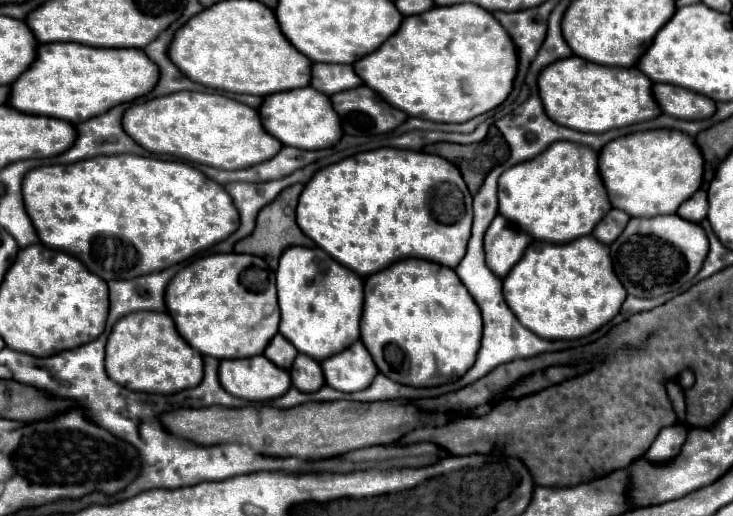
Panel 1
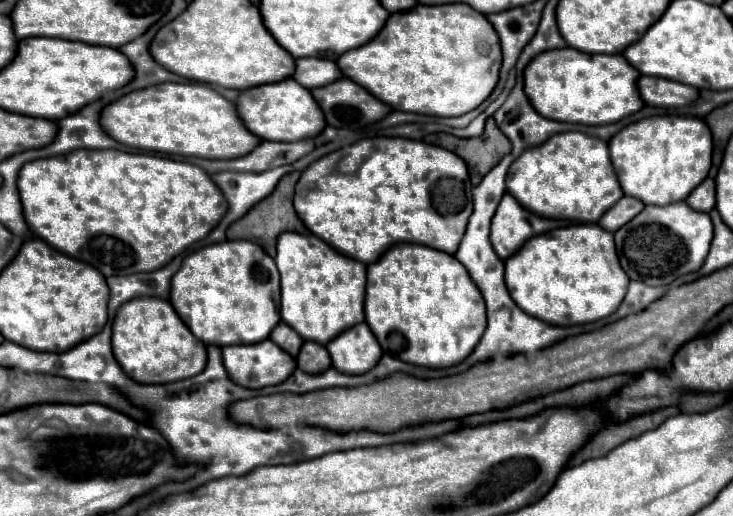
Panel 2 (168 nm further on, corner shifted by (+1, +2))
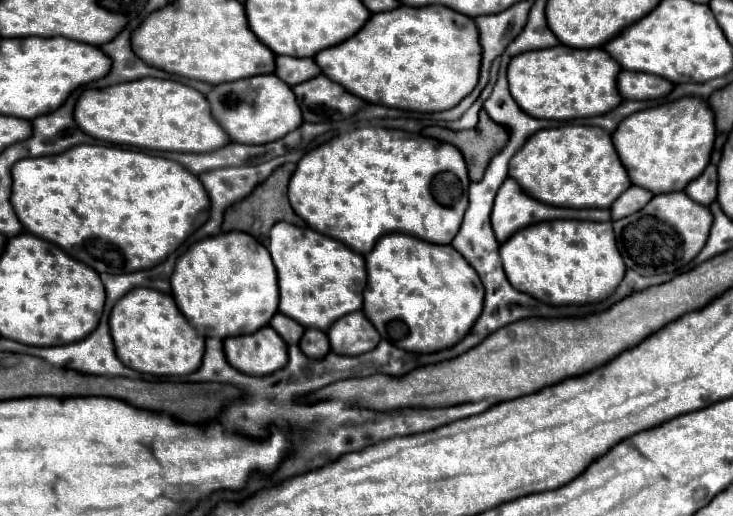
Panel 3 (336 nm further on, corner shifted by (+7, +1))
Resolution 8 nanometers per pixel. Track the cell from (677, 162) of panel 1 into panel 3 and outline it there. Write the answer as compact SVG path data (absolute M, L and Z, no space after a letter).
M679 99L679 101L663 103L659 107L651 107L651 109L625 117L611 137L613 137L615 151L627 169L631 185L647 189L653 195L683 191L709 165L709 157L711 157L713 141L715 141L713 115L709 113L709 105L705 105L705 101L701 99Z

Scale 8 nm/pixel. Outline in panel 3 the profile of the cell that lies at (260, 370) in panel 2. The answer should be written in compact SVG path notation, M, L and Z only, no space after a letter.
M271 327L249 337L229 337L223 345L229 365L251 377L267 377L287 365L287 345Z

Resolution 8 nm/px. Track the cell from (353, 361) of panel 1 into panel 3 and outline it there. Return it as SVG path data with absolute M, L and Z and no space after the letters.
M363 311L351 313L349 317L341 317L333 329L327 333L331 351L343 357L357 357L369 353L381 341L379 333L373 329L371 321L363 315Z

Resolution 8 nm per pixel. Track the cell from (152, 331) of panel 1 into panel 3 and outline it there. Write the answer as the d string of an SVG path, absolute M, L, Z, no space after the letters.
M131 289L113 307L109 327L115 353L129 369L157 377L179 377L201 367L205 339L195 333L193 325L189 325L189 321L177 309L171 295L157 293L155 289Z

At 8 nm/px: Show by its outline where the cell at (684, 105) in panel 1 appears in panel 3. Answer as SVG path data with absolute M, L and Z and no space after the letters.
M621 71L621 77L617 77L617 83L621 89L621 97L635 99L635 101L649 101L649 97L663 99L673 91L671 81L665 81L663 77L649 77L649 73L625 73L625 71Z

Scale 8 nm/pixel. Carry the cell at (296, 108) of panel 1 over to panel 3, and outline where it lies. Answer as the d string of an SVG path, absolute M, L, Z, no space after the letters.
M275 75L249 77L245 81L231 81L229 85L215 85L207 99L211 103L213 117L221 123L221 127L235 143L265 145L283 139L303 123L295 93Z

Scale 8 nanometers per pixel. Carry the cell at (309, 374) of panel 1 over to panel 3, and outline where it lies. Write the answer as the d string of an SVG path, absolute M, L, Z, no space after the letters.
M313 329L305 331L301 341L299 341L299 349L311 357L311 359L321 359L325 357L331 349L329 349L329 341L325 333L313 333Z

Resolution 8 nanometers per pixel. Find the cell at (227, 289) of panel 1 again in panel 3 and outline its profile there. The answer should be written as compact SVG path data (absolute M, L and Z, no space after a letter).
M241 231L221 233L193 243L175 263L171 295L197 333L213 339L259 331L269 325L279 303L277 273L269 251L255 237Z

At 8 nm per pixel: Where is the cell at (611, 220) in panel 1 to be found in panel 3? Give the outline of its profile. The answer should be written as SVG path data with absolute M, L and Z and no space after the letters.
M629 187L613 205L611 205L611 221L617 221L621 217L633 215L643 209L643 205L651 199L653 195L641 187Z

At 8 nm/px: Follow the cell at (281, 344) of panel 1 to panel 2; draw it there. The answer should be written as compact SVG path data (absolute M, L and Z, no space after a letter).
M279 322L279 324L273 328L273 332L271 332L269 338L271 338L273 342L277 342L283 350L287 350L293 358L297 356L299 348L301 348L301 344L303 344L303 340L299 340L299 334L297 334L293 328L289 328L289 324L283 324L283 322Z

